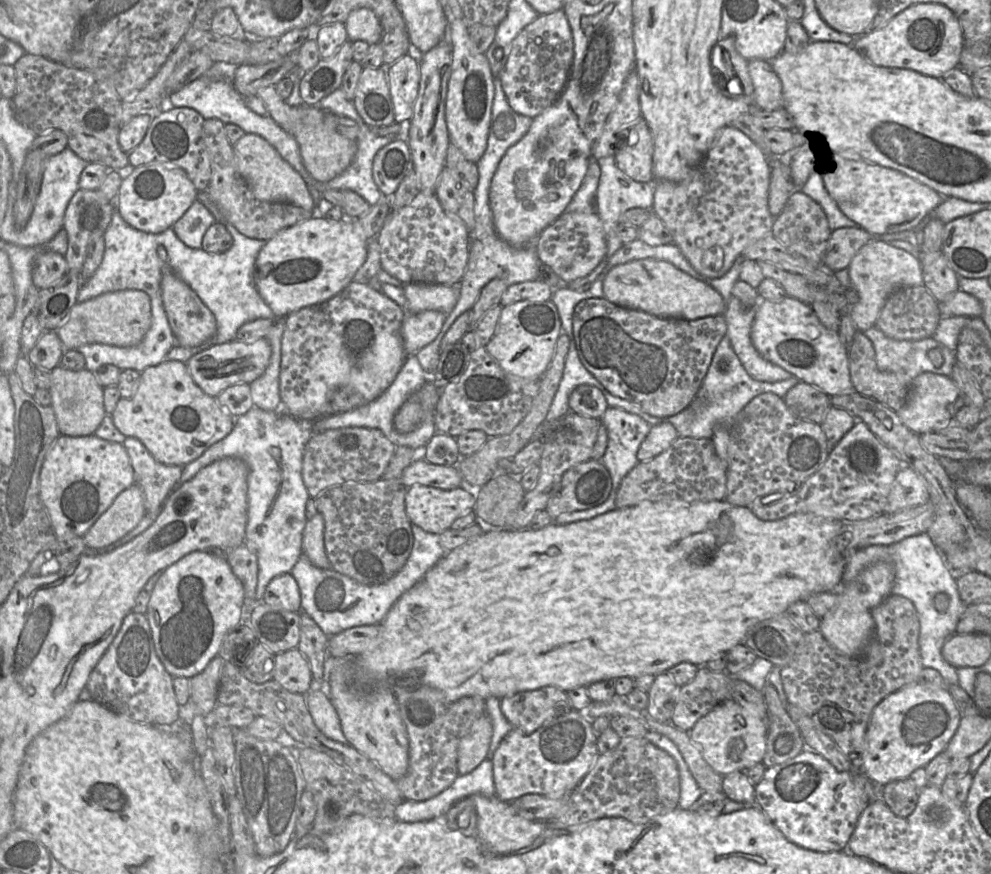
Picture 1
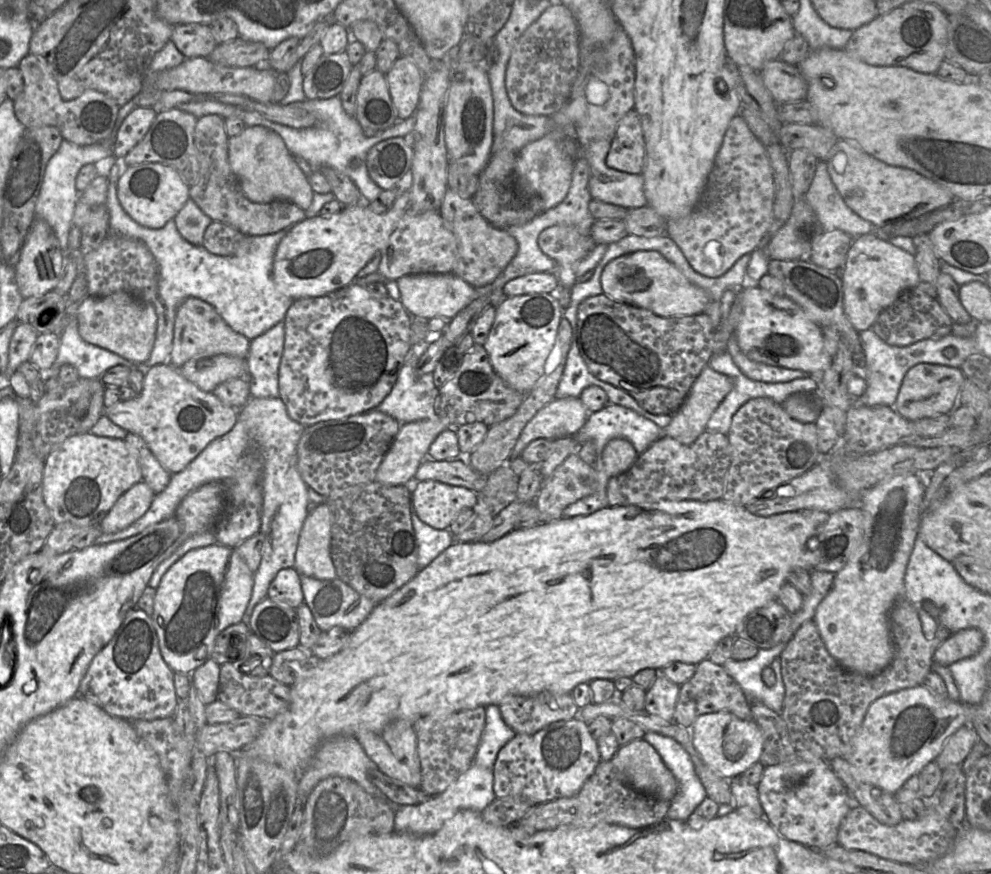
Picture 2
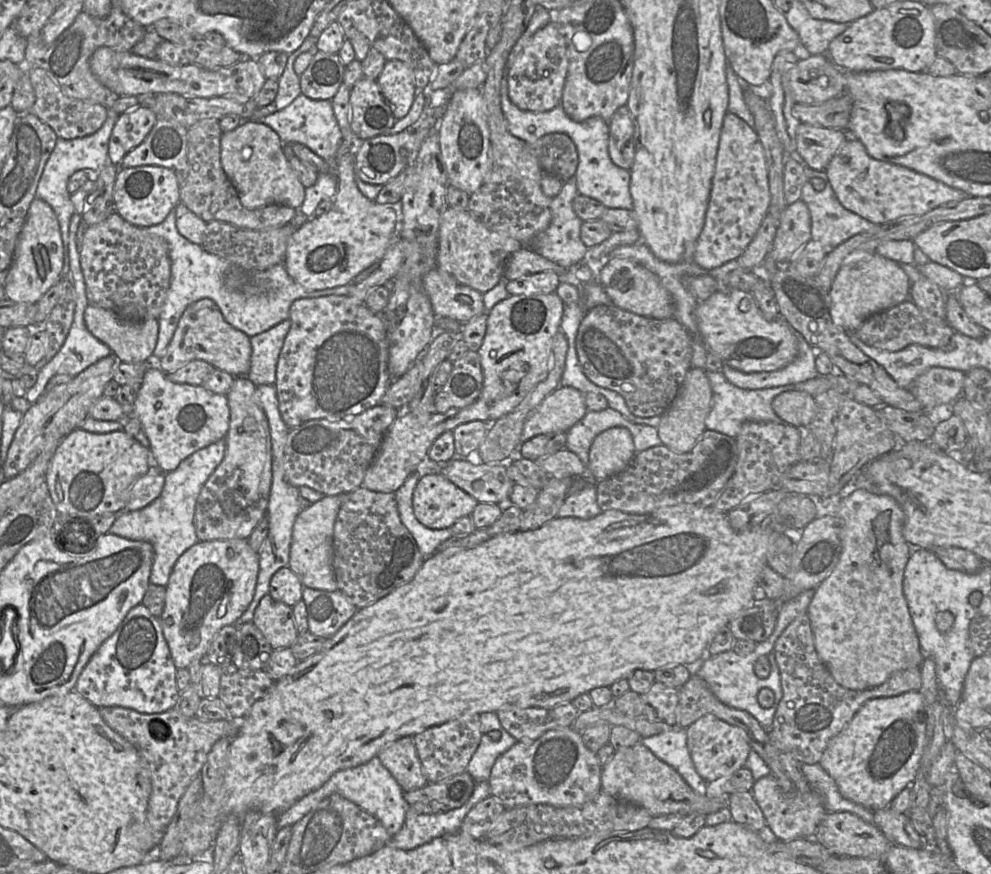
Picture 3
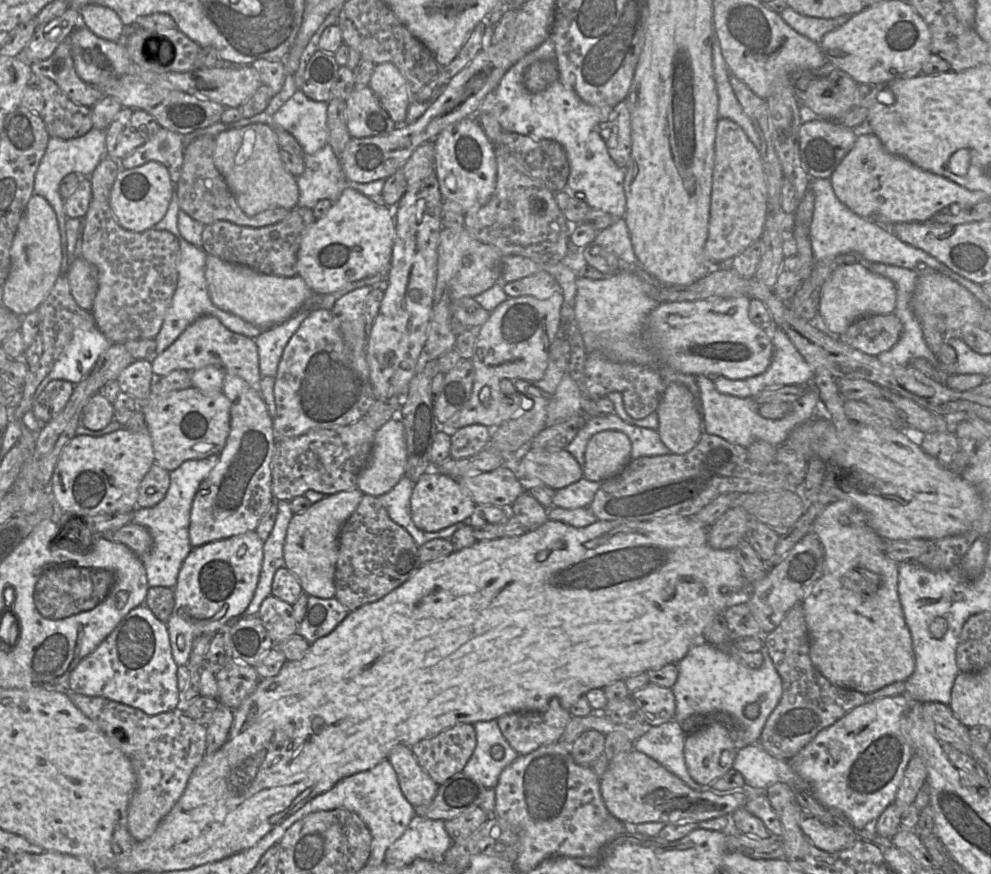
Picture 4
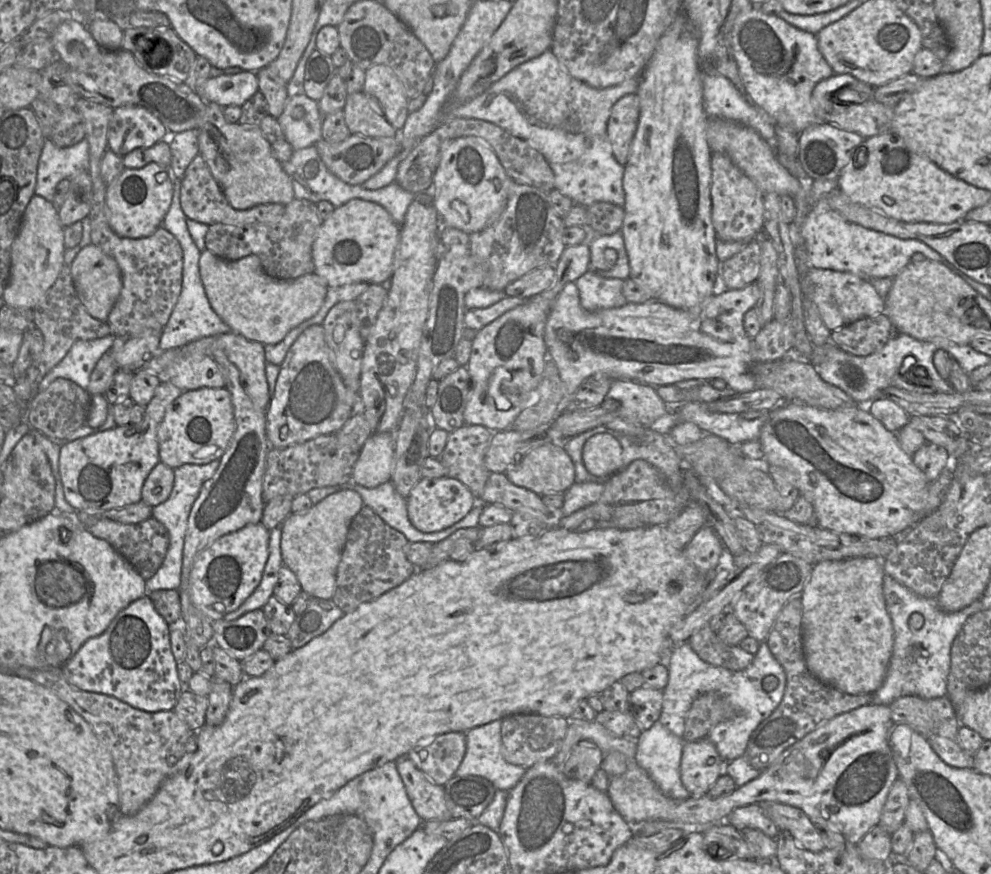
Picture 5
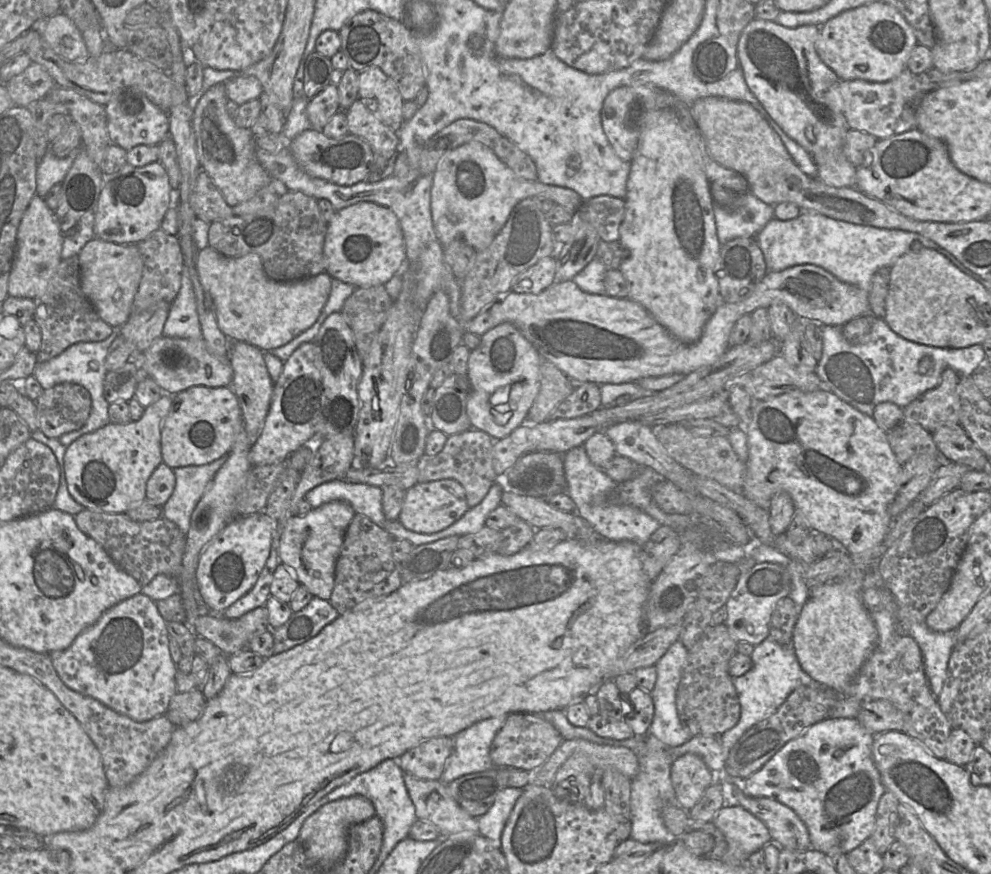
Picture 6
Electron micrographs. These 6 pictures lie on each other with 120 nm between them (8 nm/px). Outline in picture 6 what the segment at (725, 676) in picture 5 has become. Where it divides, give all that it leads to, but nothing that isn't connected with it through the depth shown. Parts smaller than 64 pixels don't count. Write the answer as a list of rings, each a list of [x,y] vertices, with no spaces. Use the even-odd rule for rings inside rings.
[[[770,635],[754,647],[750,657],[751,669],[742,676],[732,678],[741,705],[740,719],[731,729],[710,737],[721,737],[725,742],[724,757],[729,755],[731,748],[746,731],[772,715],[793,690],[801,685],[820,685],[802,669],[793,647],[778,644]],[[678,640],[655,664],[657,679],[654,689],[650,692],[654,703],[654,717],[649,733],[669,747],[683,745],[693,737],[682,725],[676,707],[676,693],[687,660],[687,653],[688,649]]]

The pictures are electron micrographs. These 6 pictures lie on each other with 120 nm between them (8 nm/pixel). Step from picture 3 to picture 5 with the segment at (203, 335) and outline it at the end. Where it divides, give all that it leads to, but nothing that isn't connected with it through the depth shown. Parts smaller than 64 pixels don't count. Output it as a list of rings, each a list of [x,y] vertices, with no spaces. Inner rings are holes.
[[[228,332],[206,336],[193,340],[182,347],[159,352],[146,361],[141,369],[160,374],[163,373],[164,369],[166,369],[175,358],[213,357],[215,351],[223,351],[229,361],[237,367],[240,374],[241,385],[250,397],[252,403],[257,409],[266,411],[270,402],[270,393],[265,374],[266,360],[264,345],[258,341],[249,340],[238,333]]]

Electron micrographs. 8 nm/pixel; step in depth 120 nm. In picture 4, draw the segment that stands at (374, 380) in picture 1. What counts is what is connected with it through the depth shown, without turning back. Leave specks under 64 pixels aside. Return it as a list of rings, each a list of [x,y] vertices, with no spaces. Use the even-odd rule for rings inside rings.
[[[316,309],[312,311],[301,323],[297,331],[292,335],[287,345],[285,346],[281,359],[278,364],[277,374],[275,376],[274,383],[274,400],[276,406],[276,416],[273,418],[272,425],[275,432],[275,443],[276,438],[290,438],[304,434],[312,429],[328,428],[333,426],[345,426],[356,422],[361,419],[370,409],[375,402],[375,396],[373,393],[373,387],[370,380],[369,367],[366,361],[366,353],[353,355],[346,345],[344,344],[343,338],[340,334],[338,323],[333,317],[331,310],[327,309]]]

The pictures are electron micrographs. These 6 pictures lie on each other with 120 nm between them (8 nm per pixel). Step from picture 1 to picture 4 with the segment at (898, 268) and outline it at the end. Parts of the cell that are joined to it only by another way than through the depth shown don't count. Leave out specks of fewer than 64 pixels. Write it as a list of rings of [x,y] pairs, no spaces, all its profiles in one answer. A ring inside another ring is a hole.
[[[850,263],[838,267],[824,283],[819,314],[831,333],[841,334],[860,317],[891,314],[895,307],[896,287],[891,280],[869,271],[861,263]]]

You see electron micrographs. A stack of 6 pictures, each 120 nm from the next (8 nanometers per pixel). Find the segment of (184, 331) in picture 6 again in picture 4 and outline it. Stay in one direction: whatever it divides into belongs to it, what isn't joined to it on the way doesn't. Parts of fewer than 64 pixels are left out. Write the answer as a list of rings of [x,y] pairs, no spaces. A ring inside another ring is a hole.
[[[175,184],[172,199],[165,216],[153,227],[153,229],[156,230],[165,230],[172,233],[177,238],[180,246],[180,259],[177,265],[178,278],[176,289],[166,310],[160,331],[154,338],[156,341],[156,355],[162,353],[179,337],[179,335],[190,324],[204,315],[211,315],[216,317],[230,331],[255,339],[258,335],[260,335],[268,328],[262,328],[260,326],[246,322],[242,318],[232,313],[217,308],[212,303],[205,279],[205,262],[207,253],[205,253],[202,248],[198,248],[186,241],[181,235],[177,223],[179,210],[180,208],[178,205],[177,190]]]

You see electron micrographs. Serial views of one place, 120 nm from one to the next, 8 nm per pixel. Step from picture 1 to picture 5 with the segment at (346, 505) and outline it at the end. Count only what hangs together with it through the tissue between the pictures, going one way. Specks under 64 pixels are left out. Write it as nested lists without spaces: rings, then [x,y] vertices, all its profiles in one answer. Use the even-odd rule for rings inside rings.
[[[364,505],[353,518],[347,540],[337,568],[336,589],[333,602],[344,614],[355,610],[360,604],[372,601],[408,579],[416,567],[407,559],[407,538],[389,526],[370,507]]]

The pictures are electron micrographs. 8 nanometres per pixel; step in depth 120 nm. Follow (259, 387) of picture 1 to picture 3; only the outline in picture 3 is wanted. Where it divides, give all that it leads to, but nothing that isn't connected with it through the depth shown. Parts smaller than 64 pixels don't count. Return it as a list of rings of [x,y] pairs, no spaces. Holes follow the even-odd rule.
[[[284,320],[250,338],[251,362],[247,378],[257,387],[276,382],[276,368],[291,322]]]

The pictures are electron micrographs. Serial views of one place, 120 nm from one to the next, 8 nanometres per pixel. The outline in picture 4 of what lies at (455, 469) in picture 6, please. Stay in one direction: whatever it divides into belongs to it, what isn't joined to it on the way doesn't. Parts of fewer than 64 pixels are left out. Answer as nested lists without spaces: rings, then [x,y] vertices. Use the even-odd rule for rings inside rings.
[[[472,424],[455,430],[451,435],[450,457],[462,459],[476,455],[490,445],[493,428]]]

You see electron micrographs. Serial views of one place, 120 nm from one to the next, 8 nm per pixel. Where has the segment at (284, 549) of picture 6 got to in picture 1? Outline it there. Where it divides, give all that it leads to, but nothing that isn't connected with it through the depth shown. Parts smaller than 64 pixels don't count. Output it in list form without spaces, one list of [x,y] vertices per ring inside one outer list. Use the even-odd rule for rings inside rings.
[[[317,513],[306,523],[303,532],[302,549],[313,565],[321,569],[331,569],[324,544],[325,521],[321,513]]]

